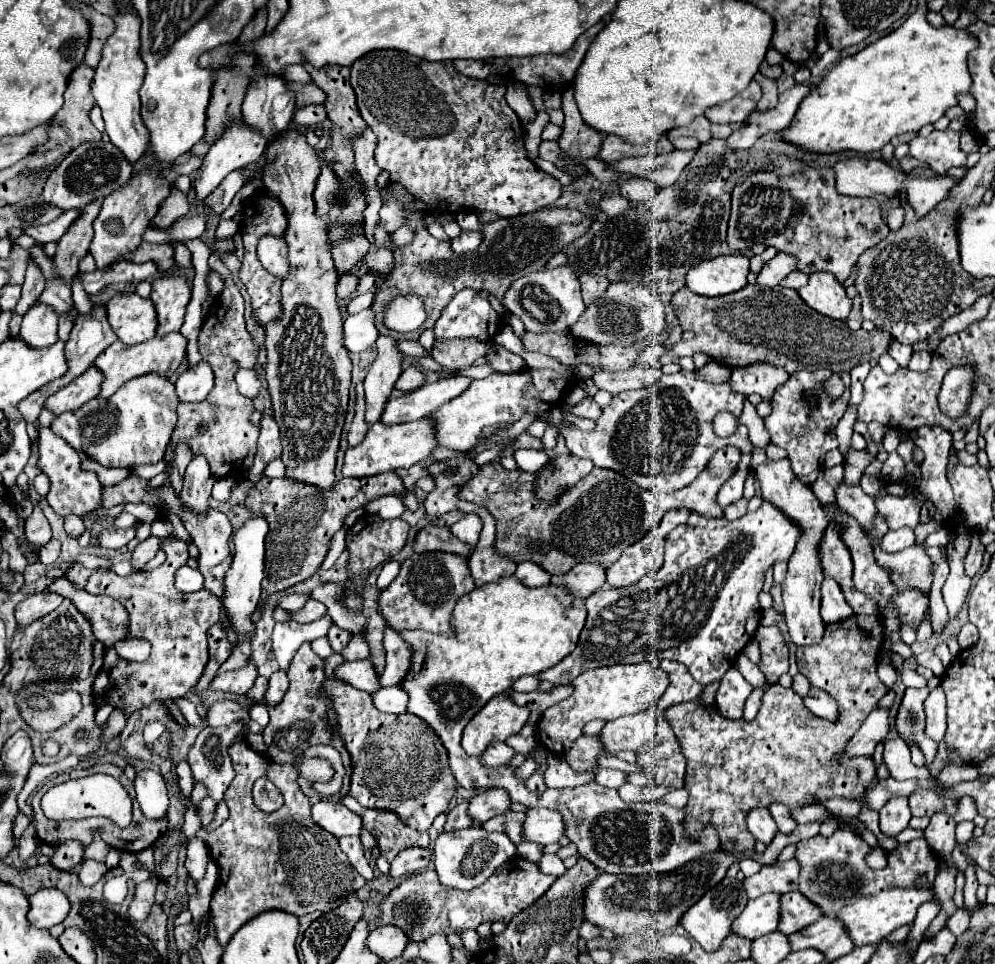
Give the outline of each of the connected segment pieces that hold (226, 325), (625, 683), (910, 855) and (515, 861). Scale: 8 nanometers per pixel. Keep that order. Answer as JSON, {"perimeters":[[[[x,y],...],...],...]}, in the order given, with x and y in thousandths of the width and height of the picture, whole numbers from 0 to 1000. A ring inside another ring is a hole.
{"perimeters":[[[[218,265],[210,267],[210,277],[218,281],[226,291],[226,302],[216,310],[216,318],[212,318],[210,327],[206,329],[202,348],[200,348],[200,364],[204,372],[212,377],[212,383],[216,387],[216,401],[210,408],[206,416],[200,420],[180,420],[178,422],[178,445],[174,449],[174,455],[168,464],[166,476],[172,478],[174,464],[180,457],[188,457],[196,472],[206,472],[212,489],[216,495],[232,495],[232,493],[246,493],[248,487],[254,480],[256,468],[258,468],[258,453],[260,443],[250,437],[250,430],[254,428],[254,416],[250,412],[244,412],[238,406],[236,397],[236,385],[240,381],[254,381],[258,370],[258,358],[254,356],[252,348],[246,341],[246,329],[244,329],[244,308],[240,300],[236,298],[230,279],[224,275],[224,271]],[[208,437],[208,447],[200,447],[200,439]]],[[[640,688],[586,696],[582,702],[576,704],[574,711],[576,719],[570,725],[552,733],[540,752],[542,771],[546,771],[552,779],[558,779],[562,783],[568,783],[574,777],[576,769],[586,762],[588,750],[592,750],[594,746],[616,748],[626,742],[638,742],[659,731],[662,723],[668,719],[672,704],[670,698],[658,692],[656,688]]],[[[839,860],[835,868],[821,866],[813,872],[803,872],[801,883],[799,883],[799,891],[805,897],[805,906],[803,906],[805,928],[811,928],[811,933],[815,933],[815,937],[819,937],[827,945],[829,951],[843,953],[851,962],[859,982],[877,980],[877,978],[881,980],[895,966],[899,966],[908,960],[916,960],[922,949],[922,941],[926,937],[938,933],[936,924],[922,922],[918,918],[918,914],[924,908],[930,908],[938,916],[940,908],[942,908],[942,887],[938,883],[934,883],[934,877],[930,874],[930,870],[918,870],[914,874],[906,874],[899,883],[893,885],[893,895],[885,904],[879,904],[869,895],[869,887],[873,883],[875,883],[875,879],[865,870],[865,866],[859,862],[853,862],[853,860]]],[[[526,889],[512,891],[489,912],[489,916],[473,924],[445,920],[439,912],[439,906],[431,901],[431,904],[409,910],[385,933],[385,937],[381,939],[379,960],[403,962],[411,970],[411,976],[423,978],[437,968],[451,970],[451,968],[463,968],[469,964],[479,964],[479,960],[485,955],[512,957],[516,949],[520,949],[524,943],[540,935],[556,918],[556,914],[558,910],[544,906],[540,895],[534,895]]]]}

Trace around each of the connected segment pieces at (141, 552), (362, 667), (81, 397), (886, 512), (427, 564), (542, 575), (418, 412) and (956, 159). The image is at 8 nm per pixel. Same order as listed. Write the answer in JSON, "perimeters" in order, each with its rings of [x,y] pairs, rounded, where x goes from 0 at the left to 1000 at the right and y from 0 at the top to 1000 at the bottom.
{"perimeters":[[[[158,557],[146,559],[144,563],[140,563],[140,565],[134,570],[132,588],[134,588],[134,590],[144,590],[146,584],[150,584],[150,582],[156,578],[158,572],[160,572],[160,559],[158,559]]],[[[369,684],[345,686],[345,690],[337,694],[337,700],[341,700],[341,704],[345,704],[345,706],[353,709],[355,713],[365,715],[369,719],[375,719],[381,715],[381,702]]],[[[91,381],[83,389],[79,389],[79,393],[73,393],[67,401],[51,410],[45,418],[45,424],[51,424],[55,430],[79,424],[99,408],[102,395],[104,395],[104,389],[95,381]]],[[[920,507],[916,513],[910,516],[887,513],[887,518],[879,520],[881,532],[887,534],[893,549],[904,549],[904,547],[920,549],[924,545],[924,528],[928,526],[928,522],[930,516],[926,513],[924,507]]],[[[435,572],[435,574],[415,574],[405,582],[401,596],[395,605],[381,617],[381,634],[385,642],[401,657],[405,652],[425,652],[433,657],[453,657],[453,636],[459,621],[475,613],[477,605],[469,586],[469,578]]],[[[534,582],[522,584],[520,592],[518,592],[518,599],[522,603],[526,603],[528,607],[532,607],[532,609],[544,609],[544,607],[552,605],[550,592],[546,592],[540,584],[534,584]]],[[[471,391],[443,393],[439,397],[429,397],[403,412],[393,412],[381,437],[385,441],[401,441],[425,435],[433,426],[441,424],[445,418],[463,410],[471,401],[471,397],[473,397]]],[[[958,134],[938,136],[932,142],[922,142],[914,148],[916,163],[924,165],[940,179],[950,182],[956,173],[970,173],[972,159],[964,152],[964,138]]]]}

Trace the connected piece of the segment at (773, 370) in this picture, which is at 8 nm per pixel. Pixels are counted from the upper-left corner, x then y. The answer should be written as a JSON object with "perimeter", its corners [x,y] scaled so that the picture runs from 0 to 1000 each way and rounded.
{"perimeter":[[[757,377],[751,381],[739,381],[733,399],[741,408],[763,408],[767,414],[775,416],[779,404],[791,393],[793,389],[785,381],[775,381],[775,377]]]}

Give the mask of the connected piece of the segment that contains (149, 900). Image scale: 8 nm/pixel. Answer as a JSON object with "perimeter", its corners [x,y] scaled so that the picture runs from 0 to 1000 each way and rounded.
{"perimeter":[[[140,916],[136,920],[136,930],[128,943],[128,949],[136,955],[144,955],[150,951],[152,941],[156,939],[156,916]]]}

